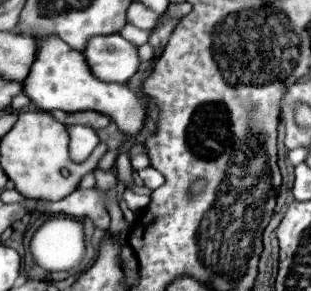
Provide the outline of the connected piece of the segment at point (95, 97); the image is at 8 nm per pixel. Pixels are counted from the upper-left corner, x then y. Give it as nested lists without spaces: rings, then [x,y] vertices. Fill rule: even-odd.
[[[41,39],[39,41],[39,55],[31,67],[31,75],[27,75],[25,79],[25,95],[31,99],[33,107],[41,109],[41,111],[53,111],[53,109],[61,109],[67,113],[73,111],[97,111],[107,115],[117,129],[127,137],[127,139],[135,139],[137,133],[143,129],[145,125],[145,115],[147,115],[147,105],[141,99],[139,93],[131,91],[125,83],[105,83],[95,79],[95,75],[91,73],[85,57],[81,51],[71,51],[71,47],[67,47],[67,43],[59,43],[59,39]]]

